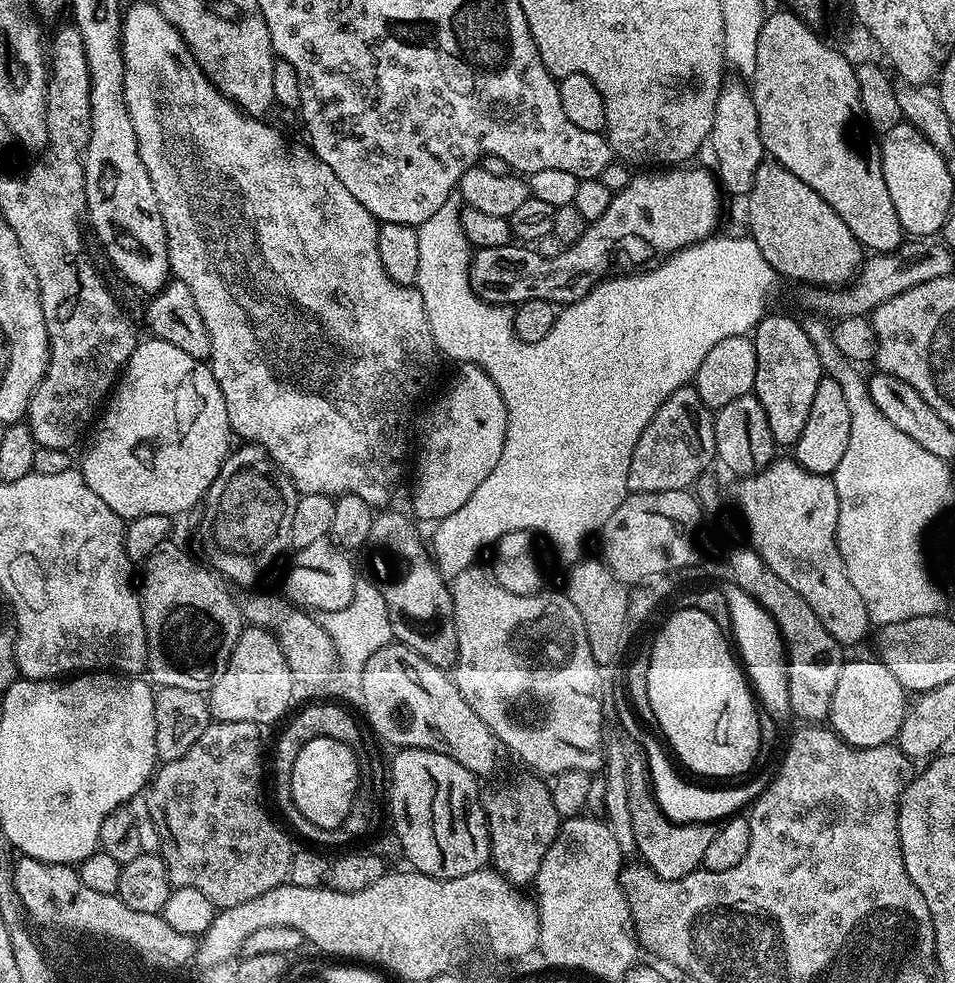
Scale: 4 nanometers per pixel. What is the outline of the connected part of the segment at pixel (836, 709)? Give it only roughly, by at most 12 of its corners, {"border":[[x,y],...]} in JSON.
{"border":[[878,658],[845,659],[827,723],[845,744],[893,743],[909,693]]}

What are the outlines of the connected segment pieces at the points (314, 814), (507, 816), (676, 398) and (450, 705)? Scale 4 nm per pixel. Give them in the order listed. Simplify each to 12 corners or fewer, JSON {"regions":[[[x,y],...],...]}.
{"regions":[[[334,736],[298,750],[294,806],[341,827],[359,784],[354,749]],[[528,774],[486,808],[498,866],[535,881],[562,823]],[[674,390],[642,430],[628,491],[691,489],[717,459],[713,409]],[[393,642],[364,664],[368,724],[478,778],[500,739],[455,679]]]}

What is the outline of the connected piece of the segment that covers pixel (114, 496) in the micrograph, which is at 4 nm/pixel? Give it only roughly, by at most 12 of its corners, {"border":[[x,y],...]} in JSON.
{"border":[[130,354],[78,471],[125,522],[197,507],[234,436],[211,367]]}

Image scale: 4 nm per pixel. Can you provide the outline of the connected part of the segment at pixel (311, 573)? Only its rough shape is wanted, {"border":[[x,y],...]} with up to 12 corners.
{"border":[[331,539],[295,549],[283,595],[323,614],[350,606],[358,579]]}

